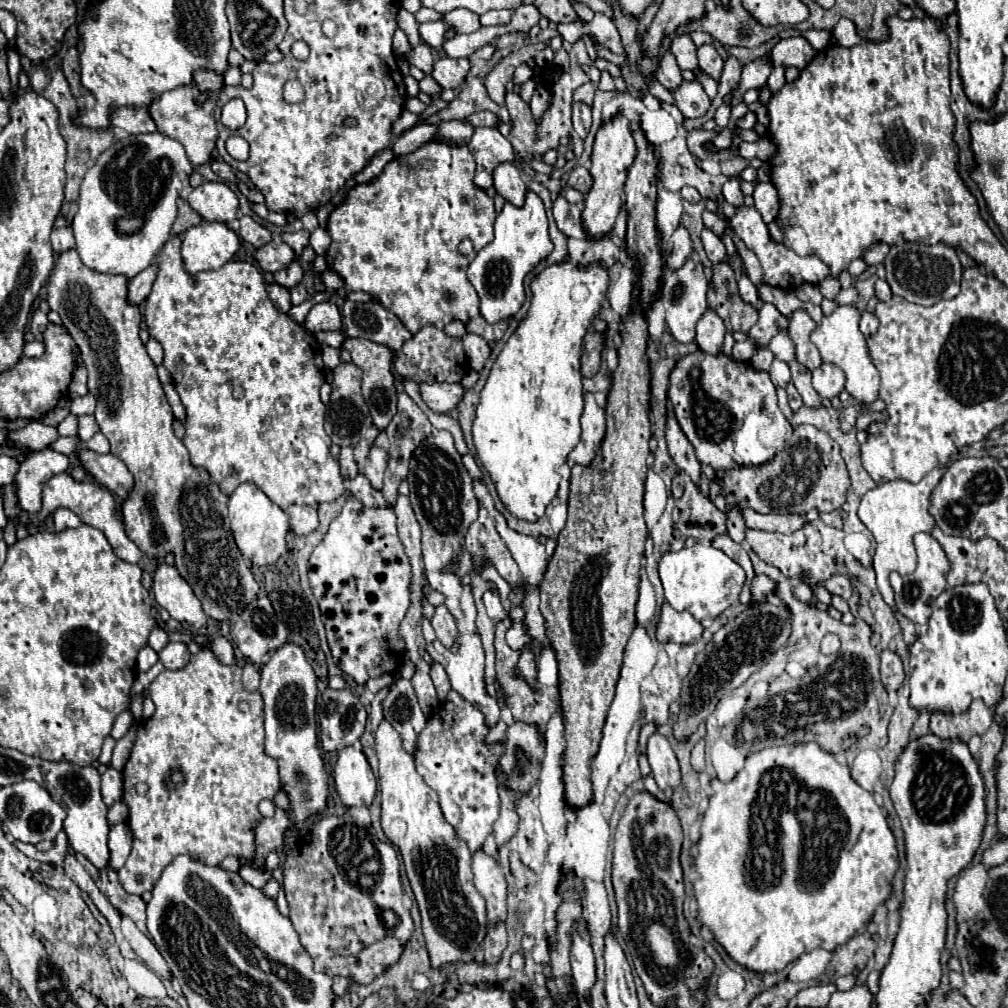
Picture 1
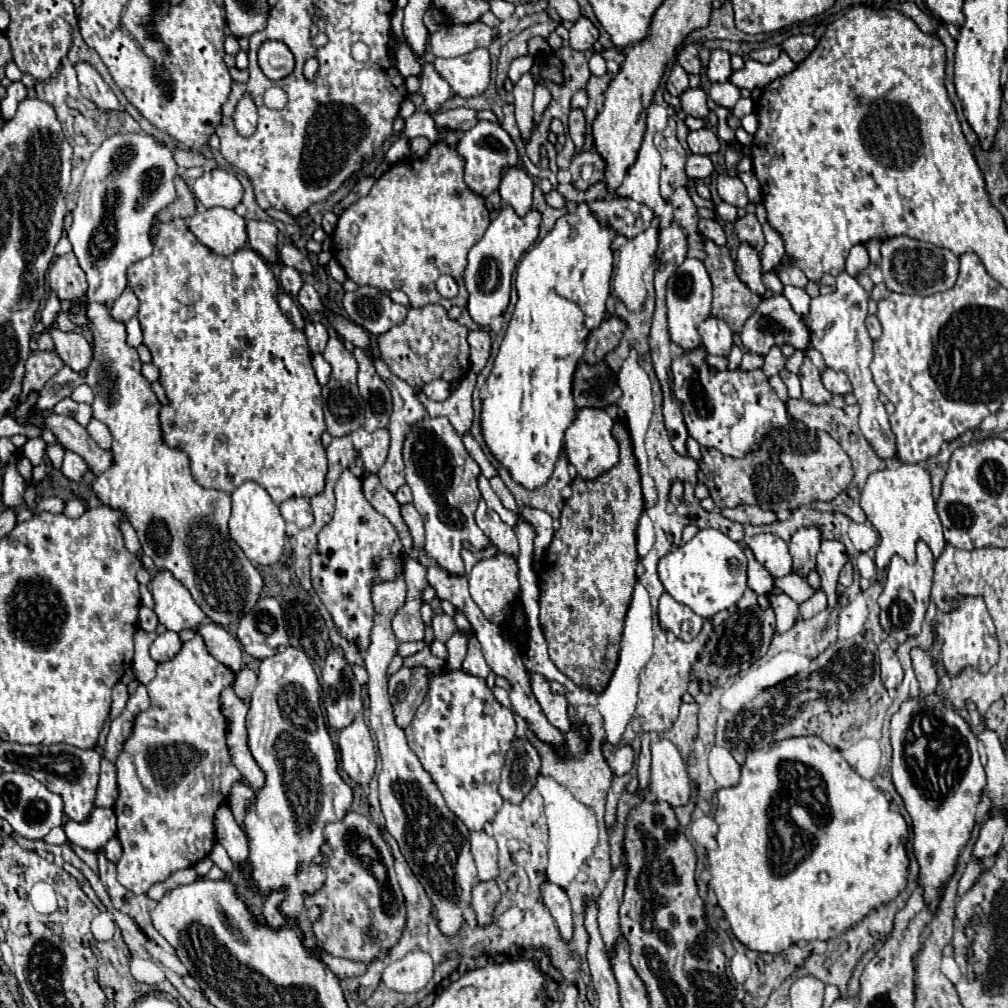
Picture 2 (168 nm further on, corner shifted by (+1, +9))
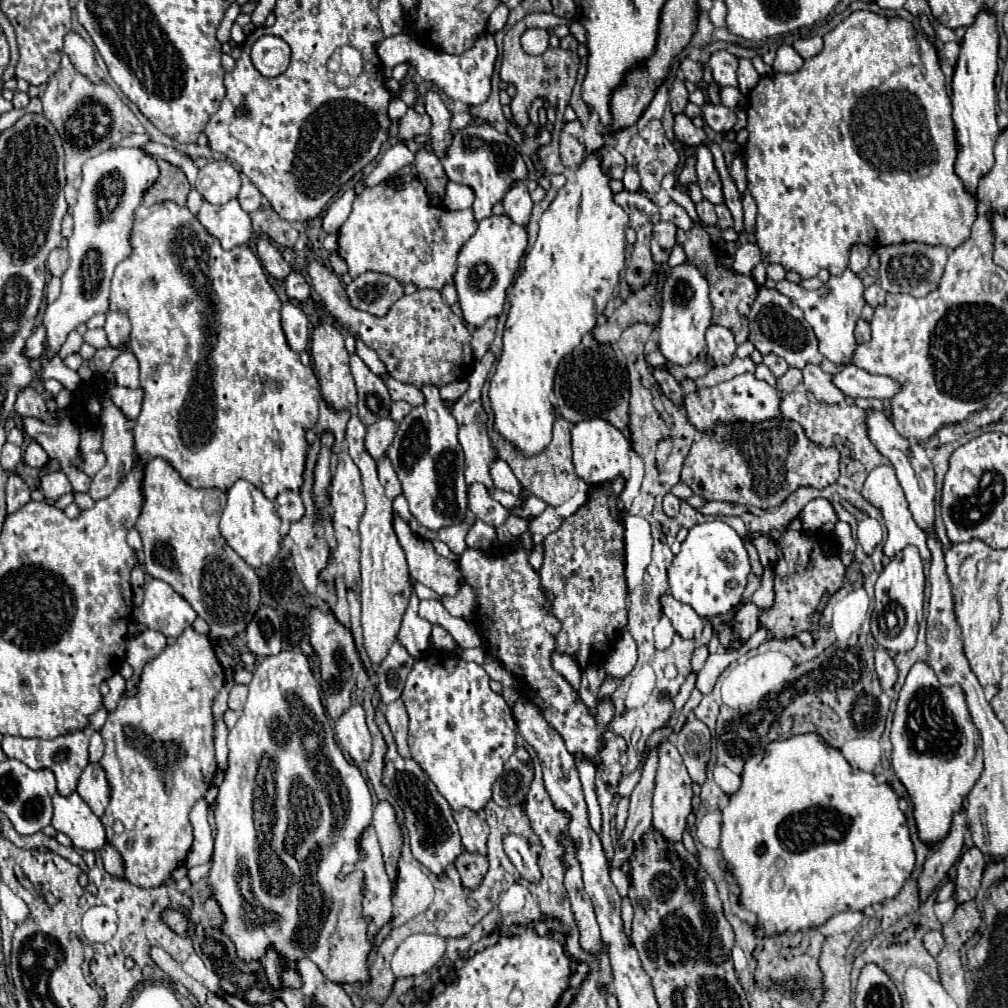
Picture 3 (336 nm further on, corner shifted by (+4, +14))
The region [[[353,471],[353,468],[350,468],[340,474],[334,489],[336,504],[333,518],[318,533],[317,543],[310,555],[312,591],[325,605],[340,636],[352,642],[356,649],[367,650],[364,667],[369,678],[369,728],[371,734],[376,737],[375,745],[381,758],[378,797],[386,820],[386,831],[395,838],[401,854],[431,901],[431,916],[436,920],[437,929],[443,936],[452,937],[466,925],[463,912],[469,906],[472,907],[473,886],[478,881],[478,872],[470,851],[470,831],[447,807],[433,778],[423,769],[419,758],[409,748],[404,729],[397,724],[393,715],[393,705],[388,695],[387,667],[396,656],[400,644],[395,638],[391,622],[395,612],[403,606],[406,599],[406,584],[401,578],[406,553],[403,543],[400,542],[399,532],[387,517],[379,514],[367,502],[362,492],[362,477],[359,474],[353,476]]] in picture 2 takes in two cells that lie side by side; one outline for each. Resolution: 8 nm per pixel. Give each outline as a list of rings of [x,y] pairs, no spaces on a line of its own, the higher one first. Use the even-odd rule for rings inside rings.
[[[353,468],[345,470],[336,482],[333,518],[318,533],[317,543],[310,555],[310,578],[313,594],[325,605],[340,636],[352,642],[356,649],[367,650],[376,614],[372,602],[372,589],[376,583],[393,582],[401,578],[406,553],[403,543],[400,542],[399,532],[387,517],[379,514],[367,502],[362,492],[362,477],[359,474],[353,476],[353,471]]]
[[[403,578],[376,583],[372,589],[375,625],[372,627],[364,667],[369,678],[369,728],[376,737],[375,745],[381,758],[378,797],[386,820],[386,831],[395,838],[401,854],[431,901],[431,916],[436,920],[437,929],[443,936],[452,937],[466,925],[463,912],[469,906],[472,907],[472,891],[478,881],[478,872],[470,851],[470,831],[447,807],[433,778],[409,748],[404,729],[397,724],[393,715],[393,705],[388,695],[387,667],[396,656],[400,643],[395,638],[391,622],[405,599],[406,584]]]

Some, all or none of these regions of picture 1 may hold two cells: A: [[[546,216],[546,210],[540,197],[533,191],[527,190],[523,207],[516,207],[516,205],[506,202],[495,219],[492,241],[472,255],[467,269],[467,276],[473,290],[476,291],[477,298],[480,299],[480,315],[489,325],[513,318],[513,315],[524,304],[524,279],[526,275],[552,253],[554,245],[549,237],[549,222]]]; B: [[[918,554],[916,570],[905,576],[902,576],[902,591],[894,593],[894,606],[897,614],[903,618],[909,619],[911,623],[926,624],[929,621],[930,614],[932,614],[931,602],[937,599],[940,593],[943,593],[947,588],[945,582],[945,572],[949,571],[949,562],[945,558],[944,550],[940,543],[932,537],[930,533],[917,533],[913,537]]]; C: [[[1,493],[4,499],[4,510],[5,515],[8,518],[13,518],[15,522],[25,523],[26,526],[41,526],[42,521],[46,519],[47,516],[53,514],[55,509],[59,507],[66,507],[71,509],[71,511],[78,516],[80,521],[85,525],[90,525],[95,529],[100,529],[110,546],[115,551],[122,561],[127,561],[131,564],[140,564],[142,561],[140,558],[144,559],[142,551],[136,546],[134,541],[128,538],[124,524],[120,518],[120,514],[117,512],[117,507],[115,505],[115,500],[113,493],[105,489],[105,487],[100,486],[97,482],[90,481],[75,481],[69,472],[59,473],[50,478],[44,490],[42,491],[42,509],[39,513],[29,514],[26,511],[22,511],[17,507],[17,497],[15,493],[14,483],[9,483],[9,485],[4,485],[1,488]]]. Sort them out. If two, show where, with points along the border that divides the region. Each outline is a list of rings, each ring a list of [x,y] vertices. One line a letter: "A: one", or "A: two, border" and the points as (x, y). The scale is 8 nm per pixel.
A: one
B: one
C: one

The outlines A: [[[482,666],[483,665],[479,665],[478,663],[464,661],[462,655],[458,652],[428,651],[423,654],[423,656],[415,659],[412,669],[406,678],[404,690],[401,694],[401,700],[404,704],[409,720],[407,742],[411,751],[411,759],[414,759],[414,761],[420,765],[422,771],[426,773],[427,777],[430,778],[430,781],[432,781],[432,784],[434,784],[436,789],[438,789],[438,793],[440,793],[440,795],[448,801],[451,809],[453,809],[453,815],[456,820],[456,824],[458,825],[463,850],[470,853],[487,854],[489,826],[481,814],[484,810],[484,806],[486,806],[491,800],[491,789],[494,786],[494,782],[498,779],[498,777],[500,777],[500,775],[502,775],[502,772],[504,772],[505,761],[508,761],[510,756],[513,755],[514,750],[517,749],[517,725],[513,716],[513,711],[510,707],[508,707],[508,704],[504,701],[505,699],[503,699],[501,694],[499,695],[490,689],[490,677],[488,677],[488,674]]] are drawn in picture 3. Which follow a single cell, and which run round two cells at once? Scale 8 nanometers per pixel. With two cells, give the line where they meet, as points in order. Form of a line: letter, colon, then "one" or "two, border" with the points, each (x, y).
A: two, border (453, 811), (467, 807), (481, 813)

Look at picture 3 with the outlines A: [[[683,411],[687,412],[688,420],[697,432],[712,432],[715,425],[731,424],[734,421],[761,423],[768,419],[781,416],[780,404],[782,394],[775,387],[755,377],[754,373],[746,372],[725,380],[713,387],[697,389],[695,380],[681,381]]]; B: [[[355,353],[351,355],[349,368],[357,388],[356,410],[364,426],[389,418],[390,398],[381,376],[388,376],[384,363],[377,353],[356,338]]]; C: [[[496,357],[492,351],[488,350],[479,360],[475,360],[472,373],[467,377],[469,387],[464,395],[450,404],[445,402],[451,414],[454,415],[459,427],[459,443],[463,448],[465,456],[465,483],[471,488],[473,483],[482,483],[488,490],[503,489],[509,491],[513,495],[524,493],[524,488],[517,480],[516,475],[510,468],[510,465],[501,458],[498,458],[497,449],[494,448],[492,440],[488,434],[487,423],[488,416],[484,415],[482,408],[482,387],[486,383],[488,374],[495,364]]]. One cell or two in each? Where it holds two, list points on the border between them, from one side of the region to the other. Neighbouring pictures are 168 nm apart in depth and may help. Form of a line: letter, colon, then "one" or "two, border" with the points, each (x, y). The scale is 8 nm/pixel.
A: one
B: two, border (356, 353), (373, 372), (380, 376)
C: two, border (497, 457), (489, 467), (489, 474), (495, 487)

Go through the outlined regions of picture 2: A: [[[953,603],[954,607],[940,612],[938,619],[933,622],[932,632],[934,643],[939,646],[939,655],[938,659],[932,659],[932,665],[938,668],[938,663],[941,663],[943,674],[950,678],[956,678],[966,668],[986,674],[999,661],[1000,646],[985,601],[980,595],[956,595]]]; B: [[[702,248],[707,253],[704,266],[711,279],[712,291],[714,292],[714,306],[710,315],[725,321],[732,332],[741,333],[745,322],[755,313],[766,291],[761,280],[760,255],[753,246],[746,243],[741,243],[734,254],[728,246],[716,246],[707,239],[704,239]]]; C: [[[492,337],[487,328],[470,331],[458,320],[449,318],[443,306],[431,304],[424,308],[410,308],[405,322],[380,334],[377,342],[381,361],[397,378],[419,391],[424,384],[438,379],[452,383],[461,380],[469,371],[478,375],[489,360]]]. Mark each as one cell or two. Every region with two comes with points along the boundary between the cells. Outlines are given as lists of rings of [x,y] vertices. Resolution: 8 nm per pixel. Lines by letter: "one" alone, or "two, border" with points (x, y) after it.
A: one
B: two, border (734, 254), (733, 261), (736, 275), (752, 292), (761, 297)
C: two, border (470, 331), (467, 335), (470, 370)

